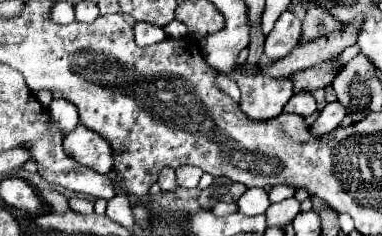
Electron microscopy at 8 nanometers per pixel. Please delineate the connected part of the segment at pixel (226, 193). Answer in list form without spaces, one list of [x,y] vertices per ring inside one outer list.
[[[215,179],[207,189],[201,191],[199,203],[201,203],[201,207],[211,209],[219,201],[227,201],[227,203],[237,201],[245,191],[247,191],[245,185],[235,183],[231,179]]]

